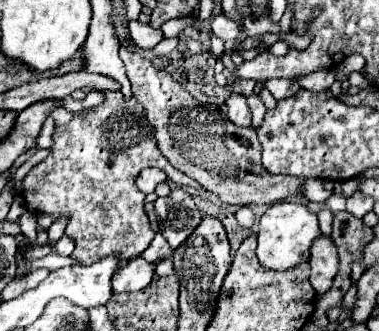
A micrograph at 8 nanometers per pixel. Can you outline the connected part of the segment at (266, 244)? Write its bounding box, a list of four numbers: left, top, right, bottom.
[258,202,320,272]

